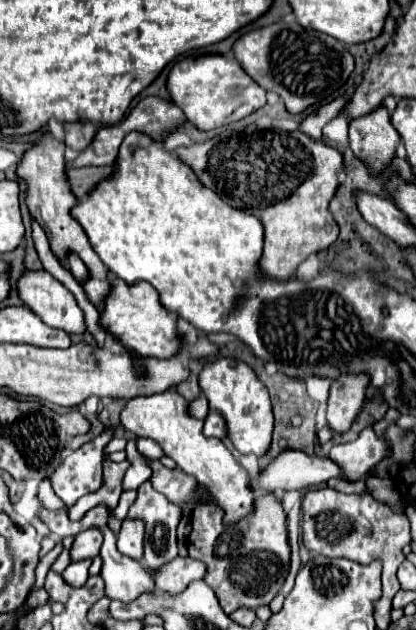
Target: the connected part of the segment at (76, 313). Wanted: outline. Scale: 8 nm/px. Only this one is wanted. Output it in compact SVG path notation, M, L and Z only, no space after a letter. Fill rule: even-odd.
M25 271L25 275L19 279L19 297L47 325L63 329L69 335L87 331L85 315L73 293L47 271Z

